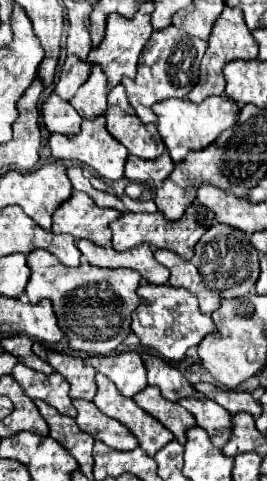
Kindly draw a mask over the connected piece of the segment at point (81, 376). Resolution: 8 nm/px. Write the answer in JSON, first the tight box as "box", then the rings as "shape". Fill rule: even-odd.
{"box":[33,341,97,401],"shape":[[[39,341],[33,345],[33,351],[35,351],[35,355],[45,359],[57,373],[61,373],[69,381],[71,399],[85,399],[85,401],[93,399],[97,371],[91,365],[87,365],[81,357],[71,357],[71,355],[51,351],[51,349],[43,347]]]}

